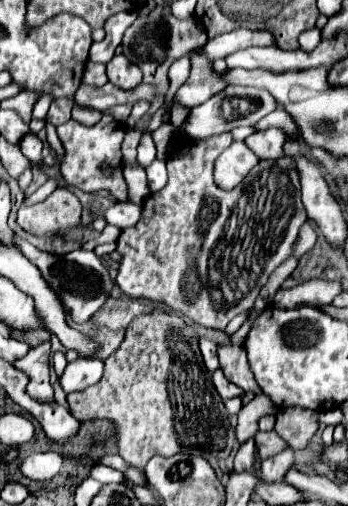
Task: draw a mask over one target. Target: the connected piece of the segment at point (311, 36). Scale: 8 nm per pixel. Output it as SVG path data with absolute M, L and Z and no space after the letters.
M311 28L299 36L299 46L305 48L307 52L311 52L319 42L321 42L321 30L319 28Z

